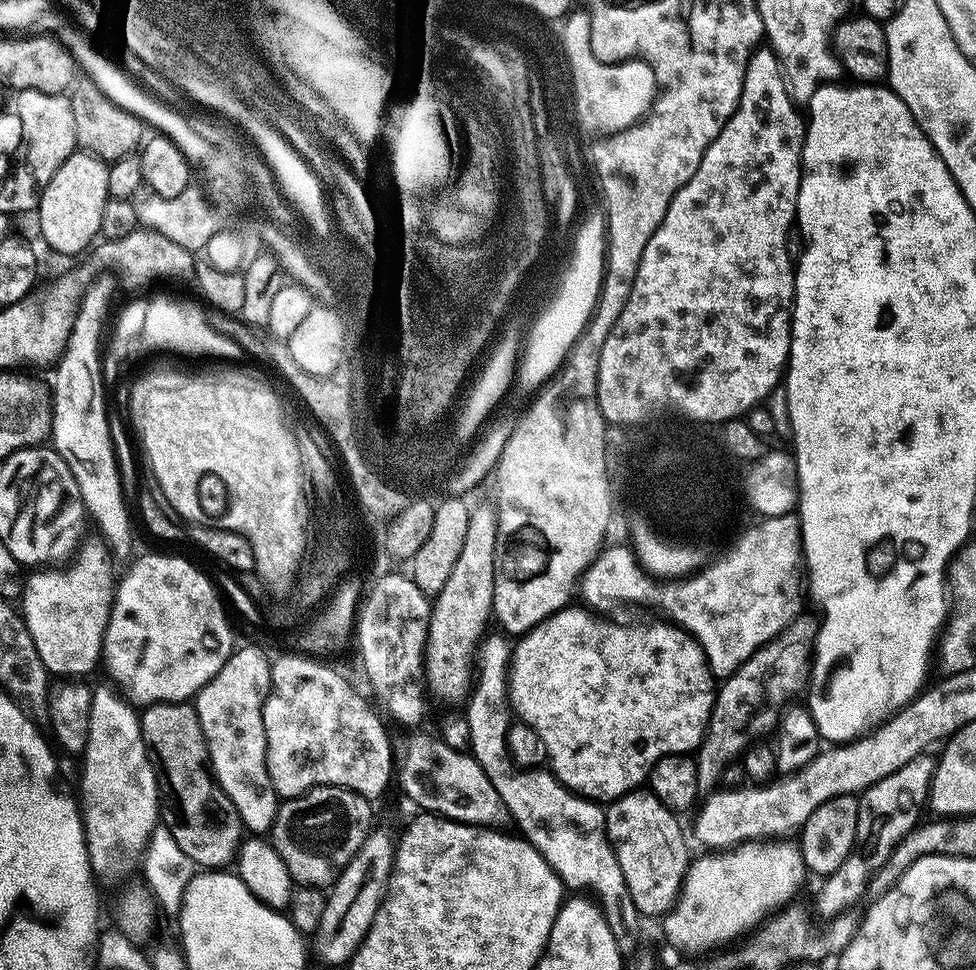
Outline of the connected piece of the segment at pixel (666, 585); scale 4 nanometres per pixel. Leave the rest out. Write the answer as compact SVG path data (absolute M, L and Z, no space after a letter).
M792 514L768 516L760 521L746 529L724 557L721 555L711 566L679 582L654 582L640 567L631 547L605 547L584 572L582 592L584 588L586 595L600 600L652 603L661 608L669 621L691 632L700 643L713 677L727 678L802 612L800 521Z

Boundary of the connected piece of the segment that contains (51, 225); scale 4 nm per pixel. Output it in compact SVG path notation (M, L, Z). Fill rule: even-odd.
M75 151L62 166L58 166L58 174L50 178L50 182L44 188L40 199L38 217L40 216L40 232L44 240L56 252L64 256L76 256L92 239L100 236L102 210L110 199L108 194L108 164L89 152Z

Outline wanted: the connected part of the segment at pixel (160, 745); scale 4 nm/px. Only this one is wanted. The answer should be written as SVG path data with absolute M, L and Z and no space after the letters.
M181 702L178 704L149 704L139 713L140 717L140 729L144 735L144 745L148 748L148 751L154 761L154 767L156 769L156 782L160 785L160 794L163 803L166 805L166 811L162 816L163 827L170 830L170 834L174 838L174 842L178 842L178 846L182 846L182 854L186 854L186 858L190 858L192 863L199 866L204 870L224 870L229 866L228 863L235 861L237 859L240 846L242 841L246 836L246 829L244 824L240 820L240 815L238 810L234 810L234 802L230 802L230 798L226 793L220 789L220 783L216 781L216 777L212 775L209 768L209 758L208 758L208 743L204 737L204 731L200 725L200 719L196 713L195 707L191 703Z

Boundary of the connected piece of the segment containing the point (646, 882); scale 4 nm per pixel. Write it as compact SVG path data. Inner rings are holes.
M650 790L628 792L613 801L605 813L605 828L639 915L661 917L670 912L688 870L690 855L680 835L679 817Z

